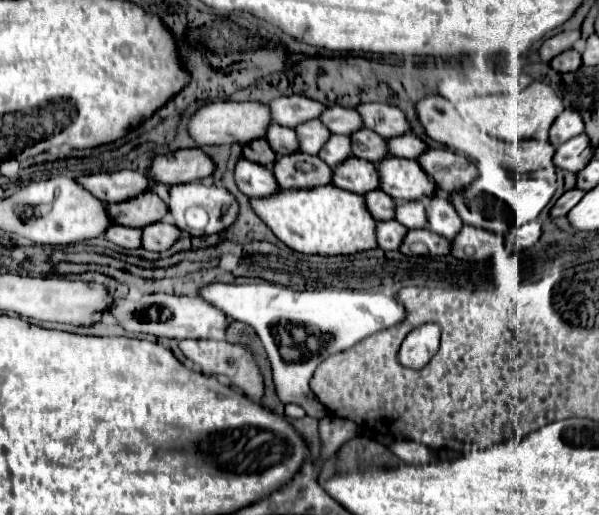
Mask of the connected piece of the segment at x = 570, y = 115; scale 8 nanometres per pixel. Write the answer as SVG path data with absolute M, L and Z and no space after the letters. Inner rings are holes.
M565 109L557 119L555 119L555 125L551 125L551 131L549 131L549 143L551 145L561 145L565 141L569 141L571 137L577 137L583 133L583 119L577 111L571 111L571 109Z

